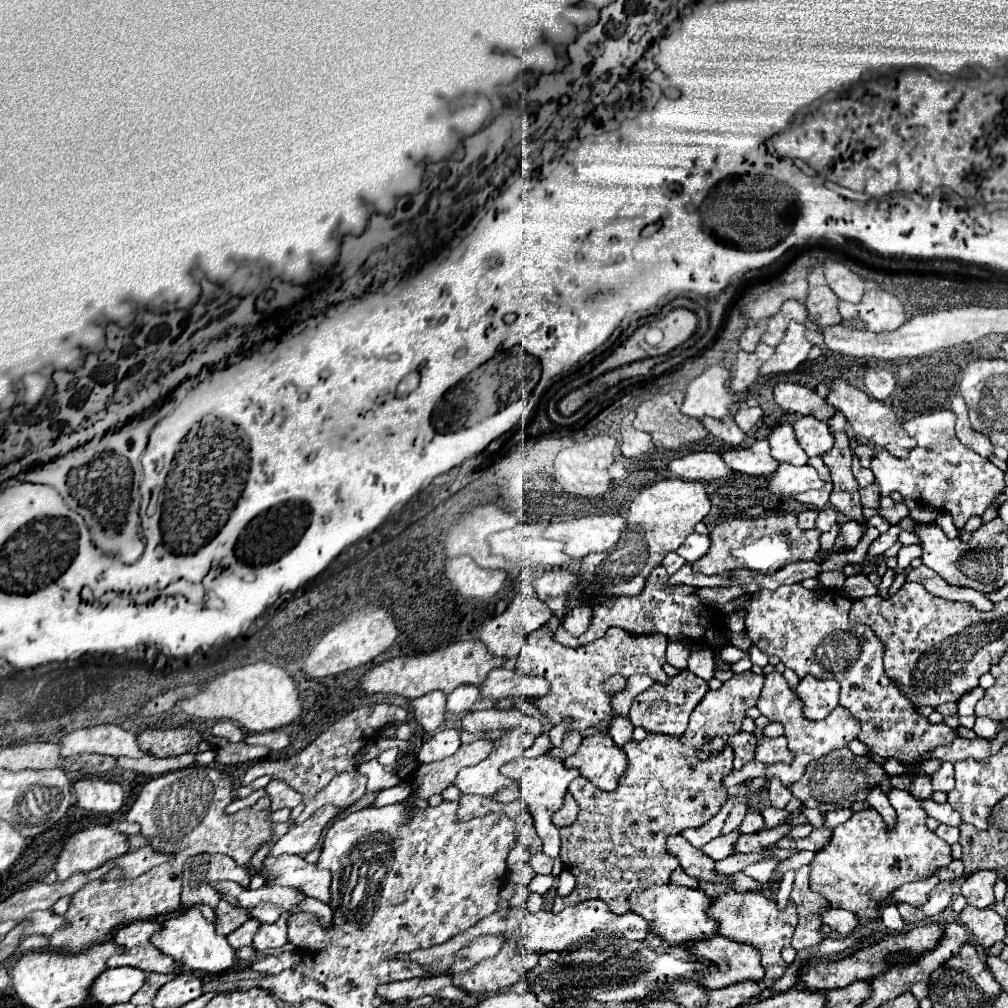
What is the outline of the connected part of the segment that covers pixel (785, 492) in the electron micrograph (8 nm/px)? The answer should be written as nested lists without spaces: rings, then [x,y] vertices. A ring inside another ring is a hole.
[[[779,463],[775,473],[767,479],[767,489],[777,497],[795,497],[799,493],[821,489],[825,483],[819,479],[817,471],[811,465],[791,467],[785,463]]]

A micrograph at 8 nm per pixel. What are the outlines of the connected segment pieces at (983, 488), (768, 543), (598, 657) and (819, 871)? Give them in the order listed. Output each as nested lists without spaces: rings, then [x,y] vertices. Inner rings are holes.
[[[941,409],[929,415],[913,417],[905,423],[905,431],[917,441],[909,459],[897,459],[887,451],[879,451],[875,461],[871,461],[871,471],[875,473],[881,495],[899,491],[903,497],[917,503],[933,505],[939,511],[949,513],[957,529],[961,529],[971,515],[983,515],[989,503],[993,503],[997,493],[1005,487],[1003,471],[985,457],[967,449],[957,439],[955,413]]]
[[[774,513],[757,519],[729,519],[717,523],[711,529],[709,537],[711,537],[711,547],[707,555],[703,555],[699,561],[693,563],[693,571],[705,575],[719,575],[723,571],[733,571],[733,569],[751,569],[771,575],[789,563],[817,559],[821,531],[819,529],[803,531],[797,526],[797,517]]]
[[[543,627],[527,637],[527,643],[517,657],[515,671],[521,675],[543,675],[549,681],[551,691],[543,697],[533,699],[533,705],[543,713],[543,717],[547,717],[551,725],[559,725],[567,719],[571,721],[569,729],[573,731],[585,731],[589,727],[599,729],[613,717],[613,695],[605,691],[605,685],[611,677],[631,677],[639,673],[653,677],[653,681],[659,685],[667,685],[667,675],[663,671],[667,643],[667,637],[661,633],[633,635],[623,633],[623,629],[619,627],[613,627],[601,639],[595,639],[581,647],[565,647],[555,641],[553,631],[547,631]]]
[[[893,789],[889,793],[889,801],[891,805],[897,805],[897,823],[891,829],[883,823],[875,809],[867,807],[853,813],[847,823],[835,827],[831,841],[817,851],[811,861],[811,891],[823,895],[833,909],[847,909],[855,913],[861,925],[881,917],[881,903],[889,901],[899,905],[899,901],[891,901],[891,893],[903,883],[923,881],[953,861],[951,847],[927,829],[927,813],[919,807],[919,799]]]

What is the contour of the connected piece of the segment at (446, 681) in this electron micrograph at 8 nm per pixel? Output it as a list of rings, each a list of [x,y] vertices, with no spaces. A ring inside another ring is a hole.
[[[459,641],[459,643],[451,643],[445,649],[437,649],[429,655],[417,655],[417,657],[395,657],[389,661],[383,661],[375,667],[371,667],[359,681],[359,689],[363,693],[383,693],[383,695],[401,695],[407,699],[415,699],[421,697],[423,693],[429,691],[443,691],[443,693],[451,693],[451,689],[459,687],[459,685],[479,685],[479,681],[483,681],[483,677],[487,677],[487,673],[491,669],[497,669],[505,663],[505,659],[493,657],[487,647],[481,641]]]

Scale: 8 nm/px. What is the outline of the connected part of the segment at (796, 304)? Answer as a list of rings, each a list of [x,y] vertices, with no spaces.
[[[795,299],[785,301],[781,309],[767,321],[767,331],[763,333],[761,341],[775,347],[783,339],[783,329],[787,329],[791,321],[797,321],[797,323],[807,321],[807,309],[801,301],[795,301]]]

